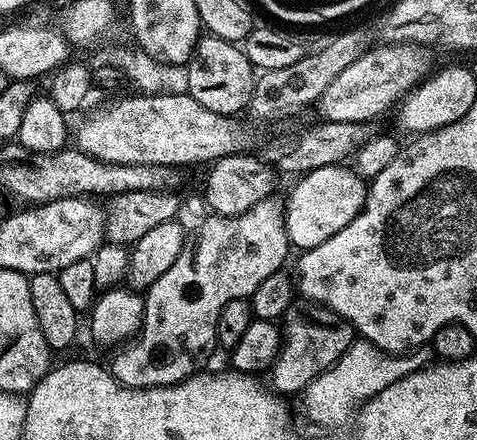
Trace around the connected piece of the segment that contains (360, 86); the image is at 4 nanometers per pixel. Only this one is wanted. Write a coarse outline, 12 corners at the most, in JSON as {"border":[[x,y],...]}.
{"border":[[384,43],[331,79],[328,121],[372,122],[434,72],[432,48]]}

